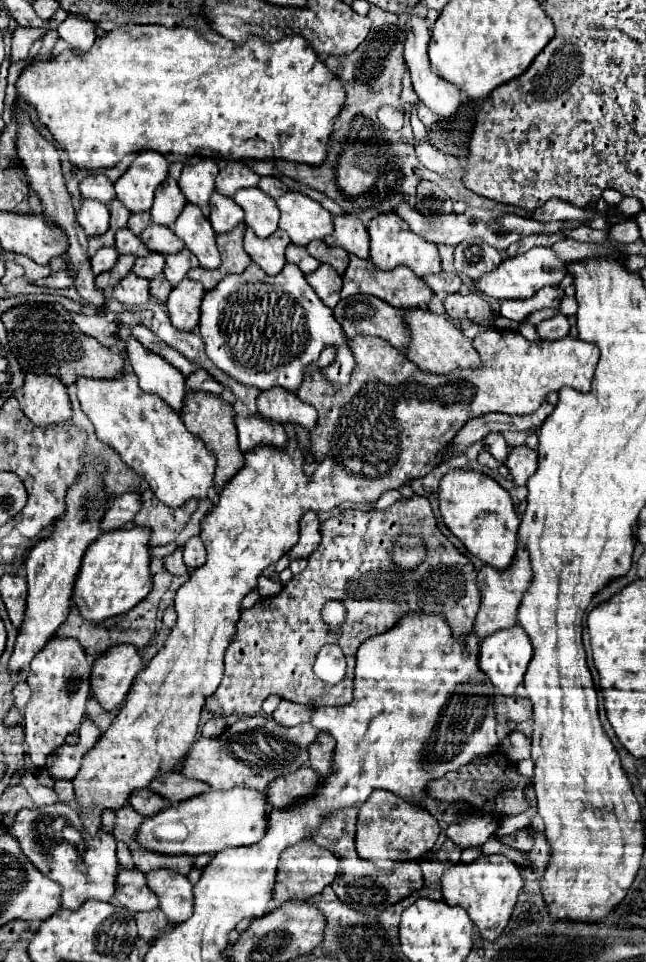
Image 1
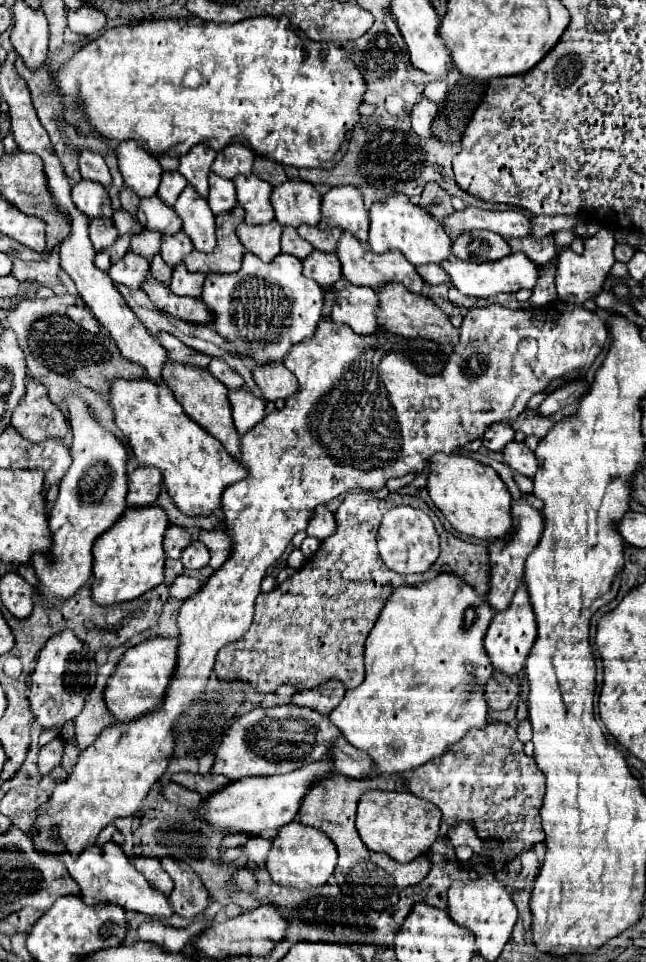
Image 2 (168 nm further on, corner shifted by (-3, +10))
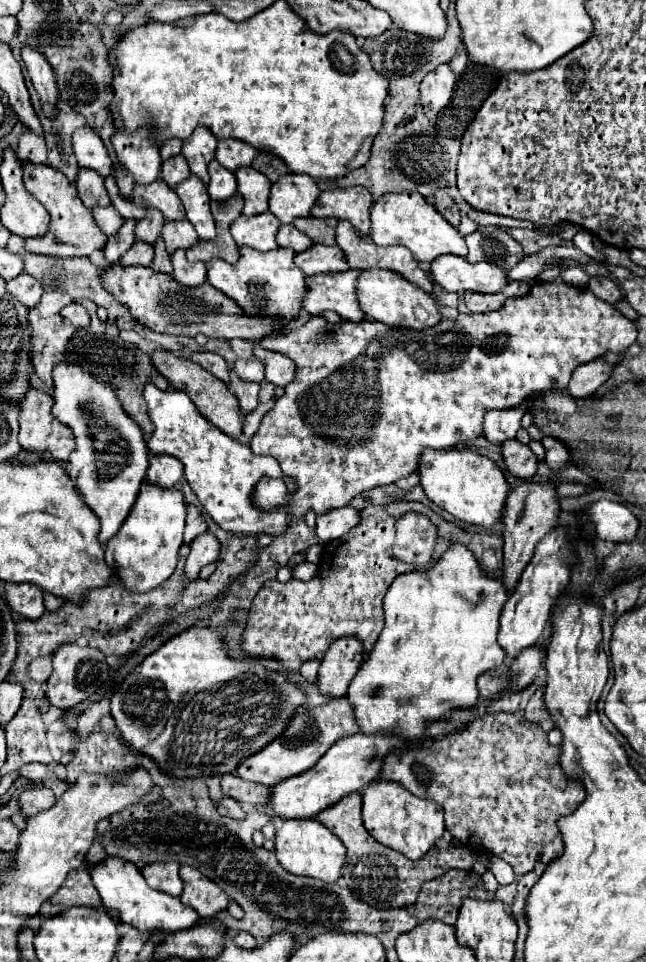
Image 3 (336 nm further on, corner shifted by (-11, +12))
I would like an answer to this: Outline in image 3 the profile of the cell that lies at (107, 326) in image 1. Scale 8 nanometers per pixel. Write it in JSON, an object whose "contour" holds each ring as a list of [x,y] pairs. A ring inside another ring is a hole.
{"contour":[[[69,303],[69,305],[63,307],[59,313],[61,313],[63,319],[69,319],[75,327],[85,327],[85,325],[89,325],[89,321],[91,321],[87,309],[85,309],[81,303]]]}

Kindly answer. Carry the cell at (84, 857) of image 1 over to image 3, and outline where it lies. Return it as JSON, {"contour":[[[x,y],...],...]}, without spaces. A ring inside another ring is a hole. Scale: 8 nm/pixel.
{"contour":[[[121,857],[105,859],[105,863],[97,863],[97,865],[89,867],[89,873],[91,873],[95,889],[99,891],[101,899],[103,899],[105,909],[117,911],[119,921],[137,927],[139,933],[155,933],[155,931],[175,933],[181,929],[189,929],[199,921],[199,915],[193,909],[189,909],[187,905],[183,905],[179,897],[151,889],[143,881],[141,871],[135,865],[123,861]]]}

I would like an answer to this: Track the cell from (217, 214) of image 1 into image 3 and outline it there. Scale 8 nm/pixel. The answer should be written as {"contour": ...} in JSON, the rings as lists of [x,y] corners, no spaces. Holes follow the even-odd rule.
{"contour":[[[215,159],[207,165],[209,169],[209,185],[207,185],[207,193],[213,201],[225,201],[227,197],[231,197],[235,191],[237,191],[237,181],[235,181],[235,175],[221,167]]]}

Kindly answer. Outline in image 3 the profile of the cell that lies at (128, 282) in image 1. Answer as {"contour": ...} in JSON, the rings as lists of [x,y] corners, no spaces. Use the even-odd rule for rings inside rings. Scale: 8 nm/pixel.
{"contour":[[[135,241],[131,249],[121,257],[123,265],[143,265],[147,267],[153,261],[153,245],[145,241]]]}

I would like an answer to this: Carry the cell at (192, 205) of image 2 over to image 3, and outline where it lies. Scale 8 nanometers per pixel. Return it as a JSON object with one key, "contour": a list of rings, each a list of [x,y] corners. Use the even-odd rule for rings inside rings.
{"contour":[[[189,175],[185,181],[181,181],[175,187],[175,193],[183,201],[187,219],[193,223],[199,239],[209,241],[211,237],[215,237],[215,223],[213,223],[213,217],[209,211],[207,187],[199,181],[199,177]]]}

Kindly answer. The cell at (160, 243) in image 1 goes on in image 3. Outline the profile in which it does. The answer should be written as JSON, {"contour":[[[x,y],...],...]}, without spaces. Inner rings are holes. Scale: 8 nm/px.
{"contour":[[[157,179],[151,185],[135,185],[133,187],[133,195],[131,195],[133,203],[143,207],[143,209],[159,209],[167,219],[183,219],[183,203],[179,201],[177,193],[163,181]]]}

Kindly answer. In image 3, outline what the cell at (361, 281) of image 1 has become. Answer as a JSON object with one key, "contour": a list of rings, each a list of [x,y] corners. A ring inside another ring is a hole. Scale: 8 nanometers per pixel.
{"contour":[[[339,221],[337,227],[335,227],[335,239],[337,239],[337,245],[345,251],[345,257],[349,261],[349,267],[357,271],[363,271],[367,267],[381,267],[381,269],[389,269],[389,271],[395,271],[399,275],[403,275],[405,279],[409,279],[411,283],[419,285],[423,291],[431,293],[433,291],[433,283],[429,279],[429,275],[419,267],[419,263],[413,259],[413,255],[409,253],[407,247],[379,247],[375,245],[367,235],[361,235],[355,227],[351,227],[349,221]]]}

